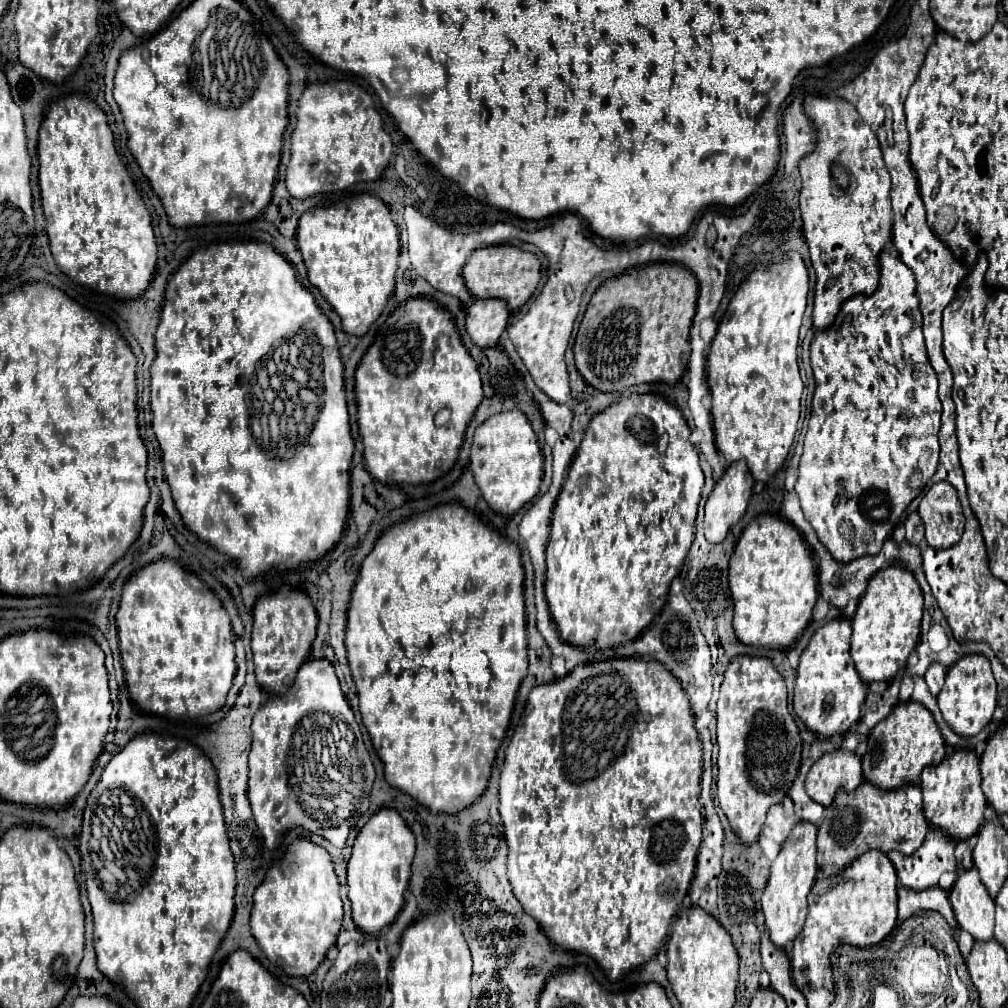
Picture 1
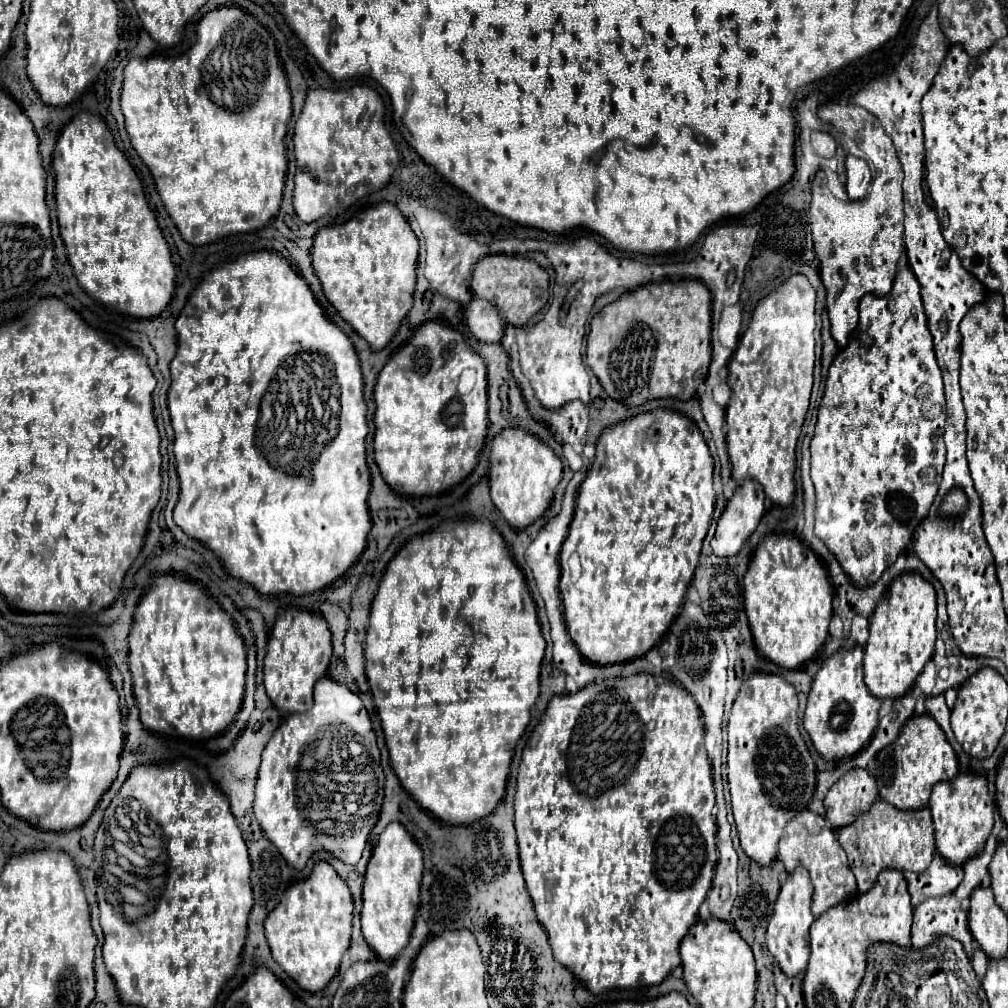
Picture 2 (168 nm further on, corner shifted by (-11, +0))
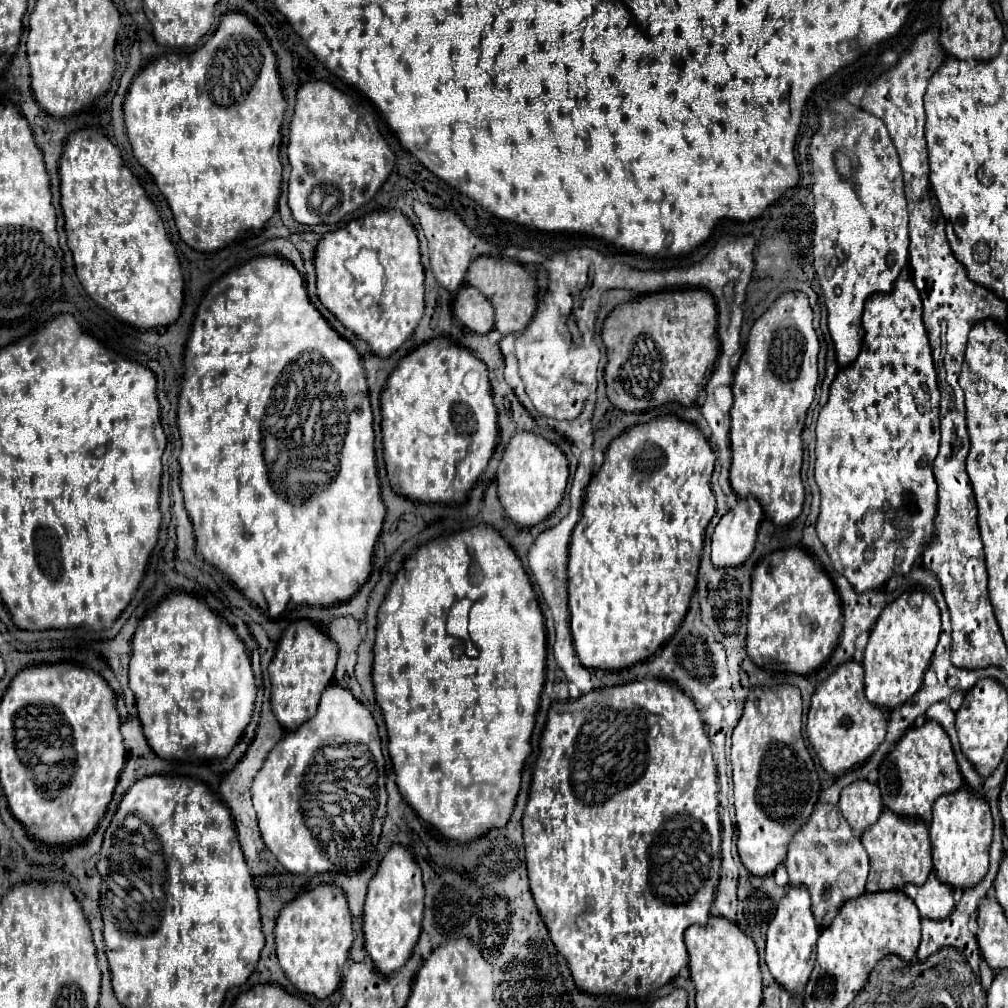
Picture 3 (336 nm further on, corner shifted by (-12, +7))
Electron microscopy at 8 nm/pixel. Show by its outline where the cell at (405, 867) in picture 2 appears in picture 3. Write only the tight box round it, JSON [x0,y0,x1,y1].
[363,843,423,973]

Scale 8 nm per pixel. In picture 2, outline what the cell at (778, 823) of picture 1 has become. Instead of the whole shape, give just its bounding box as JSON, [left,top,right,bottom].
[778,810,858,918]

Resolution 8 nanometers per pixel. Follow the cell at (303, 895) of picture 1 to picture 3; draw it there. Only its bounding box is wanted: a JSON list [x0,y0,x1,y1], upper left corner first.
[275,883,353,999]

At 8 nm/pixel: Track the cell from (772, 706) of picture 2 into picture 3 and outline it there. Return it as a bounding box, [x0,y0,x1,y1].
[731,685,819,875]

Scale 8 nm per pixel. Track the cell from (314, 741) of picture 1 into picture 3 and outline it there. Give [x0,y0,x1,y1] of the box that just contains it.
[251,685,387,875]

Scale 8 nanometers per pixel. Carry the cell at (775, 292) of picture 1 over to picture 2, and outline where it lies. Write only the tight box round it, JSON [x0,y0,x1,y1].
[726,274,816,508]

